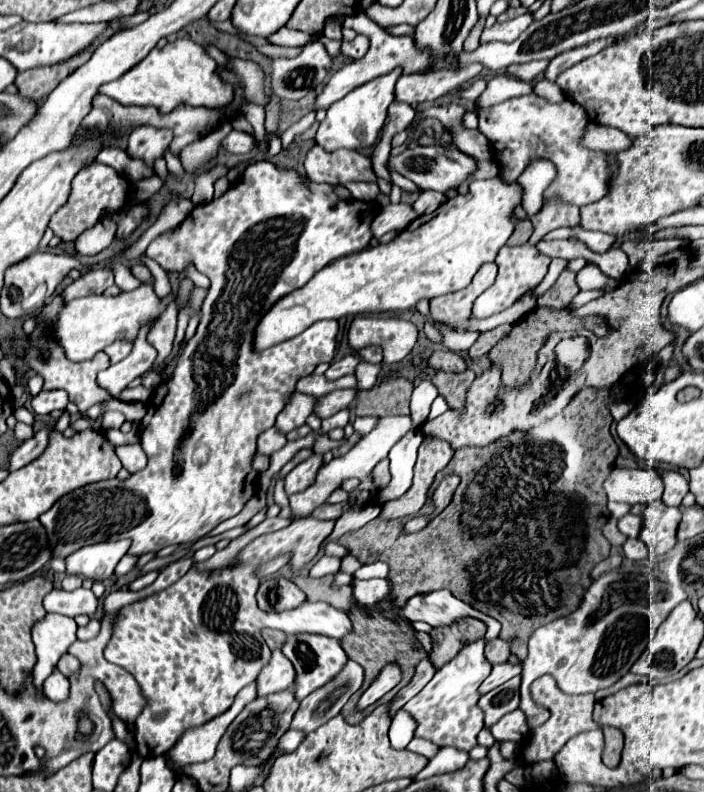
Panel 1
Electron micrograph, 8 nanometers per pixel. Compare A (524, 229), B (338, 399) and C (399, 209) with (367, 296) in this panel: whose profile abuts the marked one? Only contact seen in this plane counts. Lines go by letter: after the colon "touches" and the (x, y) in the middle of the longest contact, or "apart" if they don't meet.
A: touches (512, 232)
B: apart
C: touches (408, 224)

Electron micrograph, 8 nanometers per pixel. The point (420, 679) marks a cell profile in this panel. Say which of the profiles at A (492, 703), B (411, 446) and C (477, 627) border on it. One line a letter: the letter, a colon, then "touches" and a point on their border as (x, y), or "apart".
A: apart
B: apart
C: touches (432, 661)

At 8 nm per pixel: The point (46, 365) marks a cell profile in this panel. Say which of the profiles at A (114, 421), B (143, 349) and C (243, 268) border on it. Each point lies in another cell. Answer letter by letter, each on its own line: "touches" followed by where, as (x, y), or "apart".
A: touches (117, 411)
B: touches (102, 386)
C: touches (144, 414)

